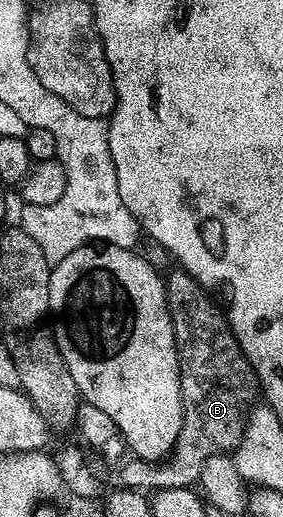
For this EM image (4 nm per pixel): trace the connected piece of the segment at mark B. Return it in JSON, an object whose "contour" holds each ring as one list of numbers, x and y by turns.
{"contour":[[174,270,165,275,167,308,173,321,173,337,179,358,181,397,184,404,189,405,189,417,183,420,183,428,170,456,171,471,159,471,155,483,187,483,194,488,209,457,234,452,243,440,248,407,260,394,259,378,253,365,249,365,241,345,237,345,237,337,233,337,227,324,224,308,190,273]]}

